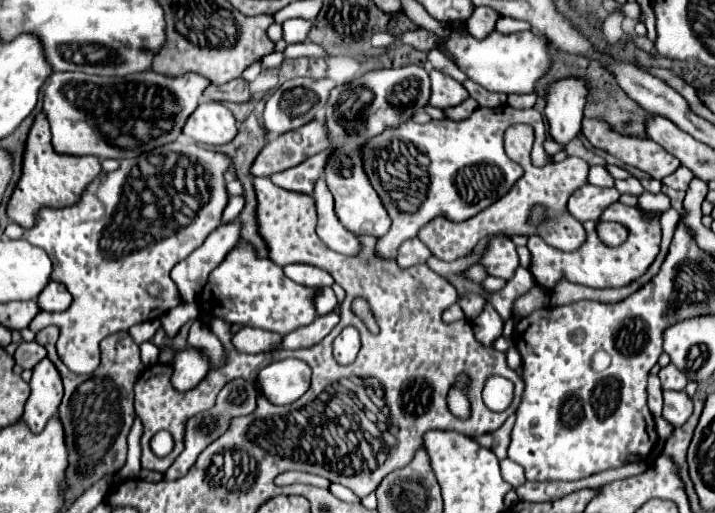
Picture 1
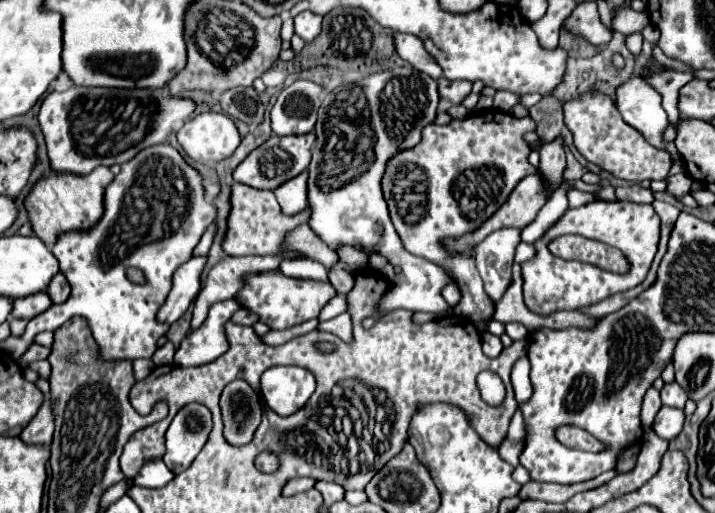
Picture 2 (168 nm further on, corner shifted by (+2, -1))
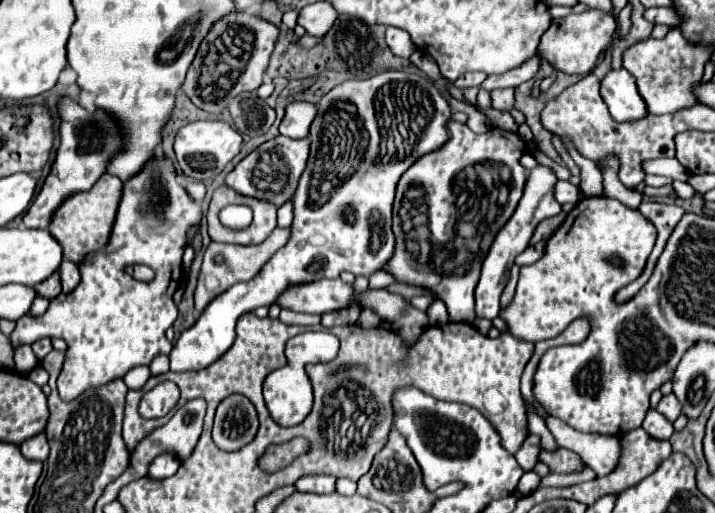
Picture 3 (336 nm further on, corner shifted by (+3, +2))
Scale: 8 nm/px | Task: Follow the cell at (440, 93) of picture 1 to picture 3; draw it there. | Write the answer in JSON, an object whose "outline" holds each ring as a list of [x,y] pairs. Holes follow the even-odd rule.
{"outline":[[[467,73],[467,75],[459,77],[459,79],[455,81],[455,85],[457,85],[459,89],[465,89],[465,87],[479,87],[479,85],[485,81],[485,77],[487,77],[487,75],[483,75],[483,73]]]}

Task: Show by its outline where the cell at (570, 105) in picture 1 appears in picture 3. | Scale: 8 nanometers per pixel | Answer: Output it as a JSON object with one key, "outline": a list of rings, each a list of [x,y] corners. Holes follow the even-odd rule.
{"outline":[[[549,167],[531,169],[531,173],[527,177],[527,183],[525,183],[523,199],[519,201],[519,207],[515,209],[509,223],[497,233],[497,237],[495,237],[495,241],[493,241],[485,261],[483,261],[479,287],[475,289],[475,311],[477,311],[479,317],[493,319],[493,317],[499,315],[499,297],[501,297],[501,291],[507,285],[509,271],[511,271],[511,265],[515,263],[515,257],[529,245],[529,239],[533,237],[533,233],[535,233],[535,229],[541,221],[561,213],[561,205],[555,203],[555,197],[553,197],[555,181],[557,181],[557,177],[553,175],[553,171]]]}

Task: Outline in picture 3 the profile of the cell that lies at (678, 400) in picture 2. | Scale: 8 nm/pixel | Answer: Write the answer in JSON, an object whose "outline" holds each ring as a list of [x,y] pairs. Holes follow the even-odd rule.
{"outline":[[[671,393],[671,395],[665,395],[665,397],[661,399],[657,411],[659,411],[661,415],[665,415],[665,417],[673,423],[673,421],[681,415],[681,405],[679,405],[679,401],[675,399],[675,395]]]}

